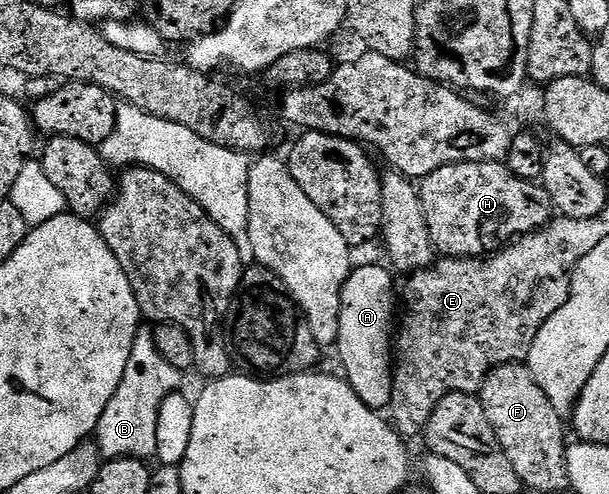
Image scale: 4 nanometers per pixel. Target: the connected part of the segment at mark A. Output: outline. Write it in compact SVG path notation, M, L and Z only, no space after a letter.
M357 266L344 283L340 298L340 332L336 338L335 350L340 350L340 363L344 366L343 378L358 393L358 397L368 407L384 409L392 402L392 368L394 366L394 323L392 314L398 311L398 291L392 288L393 272L387 266Z

